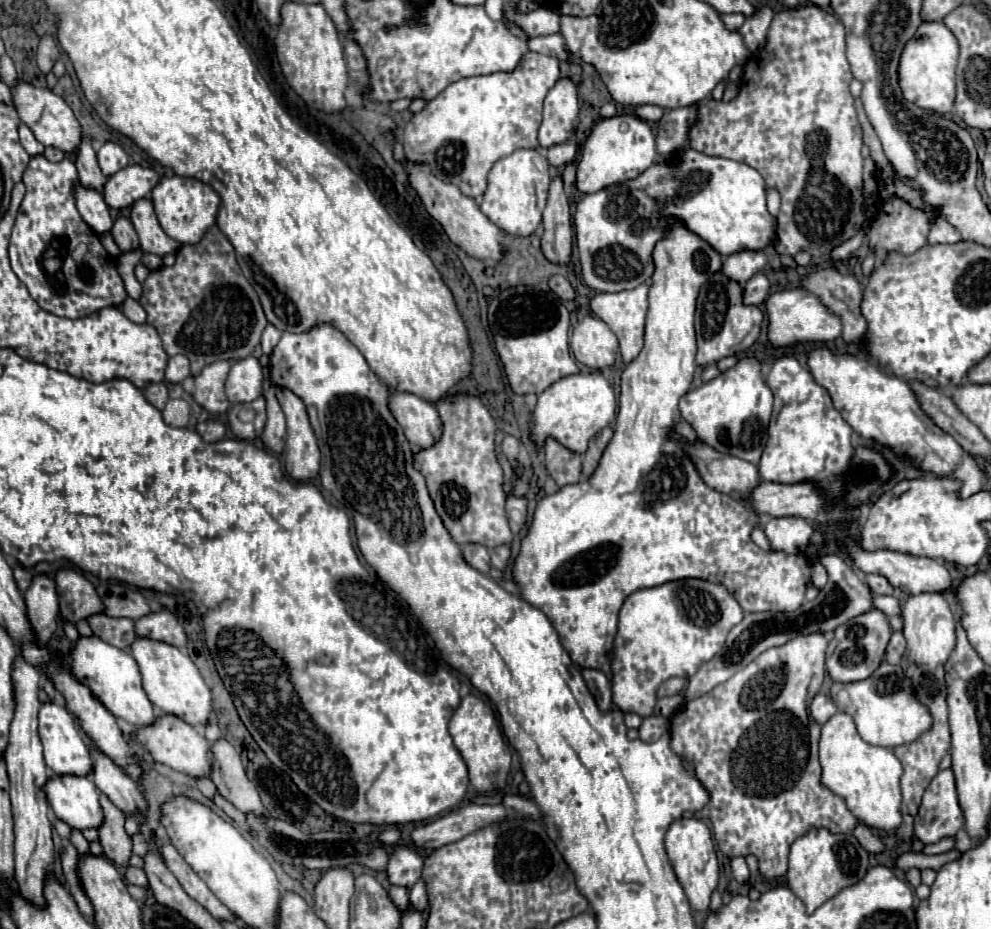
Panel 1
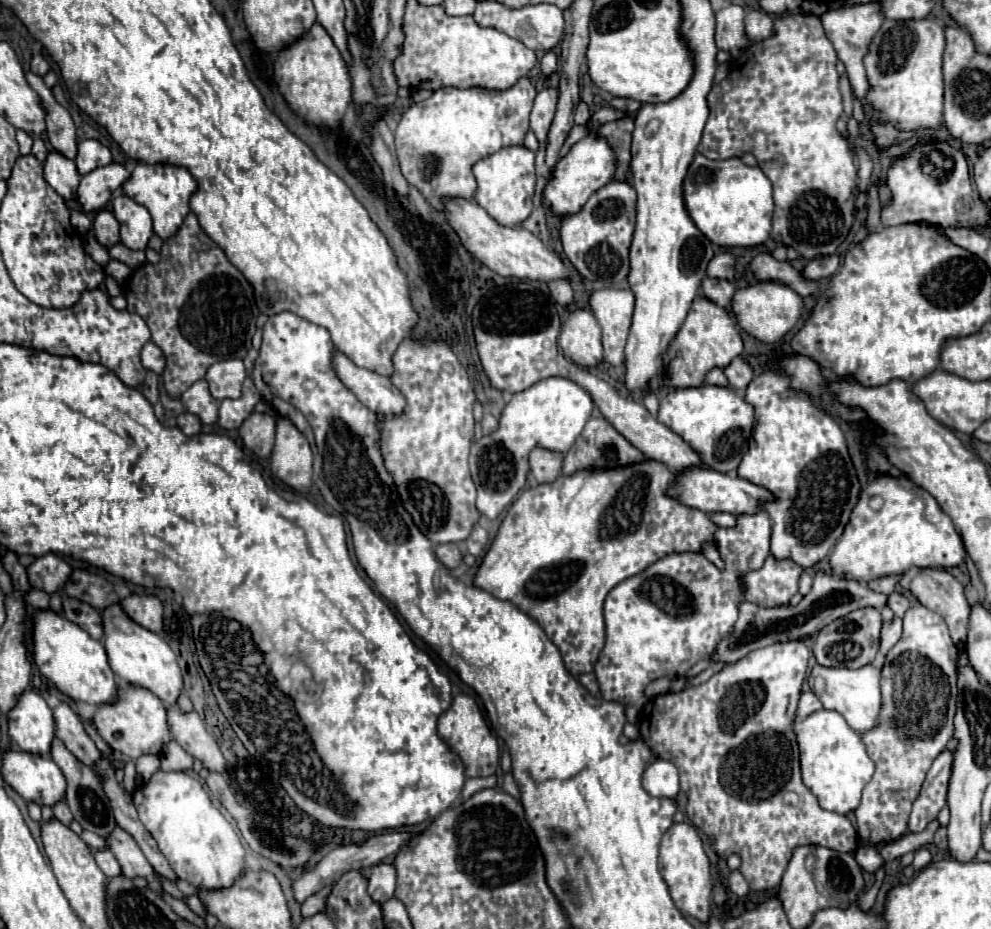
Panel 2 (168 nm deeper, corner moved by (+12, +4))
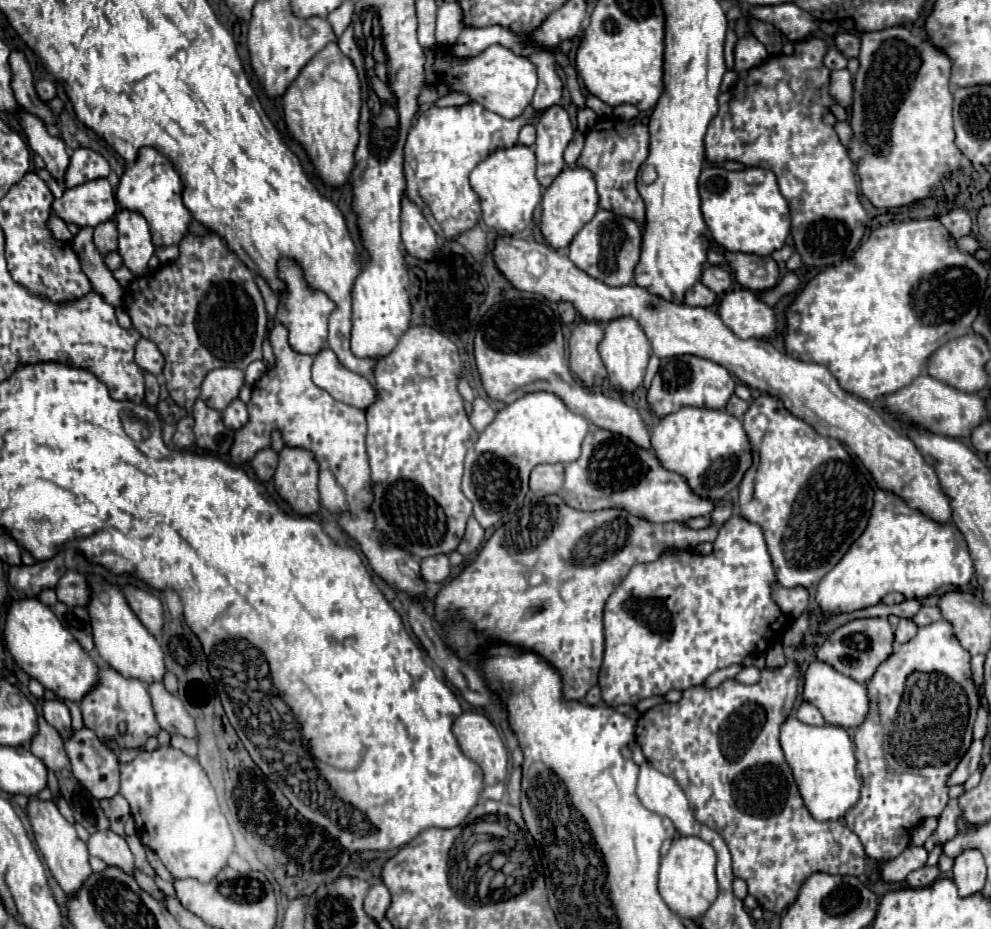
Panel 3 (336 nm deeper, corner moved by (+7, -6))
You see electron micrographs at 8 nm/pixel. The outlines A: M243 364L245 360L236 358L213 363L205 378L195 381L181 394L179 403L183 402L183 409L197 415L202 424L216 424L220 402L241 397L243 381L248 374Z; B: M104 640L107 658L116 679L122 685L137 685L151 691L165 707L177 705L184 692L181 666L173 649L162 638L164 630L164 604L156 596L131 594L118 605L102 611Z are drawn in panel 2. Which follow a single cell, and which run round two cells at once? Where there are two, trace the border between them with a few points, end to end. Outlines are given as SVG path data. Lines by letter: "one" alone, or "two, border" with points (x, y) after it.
A: two, border (203, 378), (206, 380), (210, 394), (220, 401)
B: two, border (120, 604), (122, 610), (131, 619), (160, 635)

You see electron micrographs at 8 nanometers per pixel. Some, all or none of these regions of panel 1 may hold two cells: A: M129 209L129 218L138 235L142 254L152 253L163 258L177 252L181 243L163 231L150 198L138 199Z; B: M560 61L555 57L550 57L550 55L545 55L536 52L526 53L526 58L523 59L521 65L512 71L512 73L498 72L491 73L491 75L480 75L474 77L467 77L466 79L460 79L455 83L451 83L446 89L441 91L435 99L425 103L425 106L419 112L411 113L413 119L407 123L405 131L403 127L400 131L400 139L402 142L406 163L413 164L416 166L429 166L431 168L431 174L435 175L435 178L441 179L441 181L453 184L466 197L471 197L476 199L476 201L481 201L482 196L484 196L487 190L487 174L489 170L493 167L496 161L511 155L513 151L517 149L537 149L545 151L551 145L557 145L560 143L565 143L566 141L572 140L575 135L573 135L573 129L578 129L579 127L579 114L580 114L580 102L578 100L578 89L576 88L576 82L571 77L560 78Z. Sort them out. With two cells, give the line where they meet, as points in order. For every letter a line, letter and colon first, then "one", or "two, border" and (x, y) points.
A: one
B: two, border (560, 78), (550, 88), (542, 102), (541, 121), (537, 132), (540, 147)

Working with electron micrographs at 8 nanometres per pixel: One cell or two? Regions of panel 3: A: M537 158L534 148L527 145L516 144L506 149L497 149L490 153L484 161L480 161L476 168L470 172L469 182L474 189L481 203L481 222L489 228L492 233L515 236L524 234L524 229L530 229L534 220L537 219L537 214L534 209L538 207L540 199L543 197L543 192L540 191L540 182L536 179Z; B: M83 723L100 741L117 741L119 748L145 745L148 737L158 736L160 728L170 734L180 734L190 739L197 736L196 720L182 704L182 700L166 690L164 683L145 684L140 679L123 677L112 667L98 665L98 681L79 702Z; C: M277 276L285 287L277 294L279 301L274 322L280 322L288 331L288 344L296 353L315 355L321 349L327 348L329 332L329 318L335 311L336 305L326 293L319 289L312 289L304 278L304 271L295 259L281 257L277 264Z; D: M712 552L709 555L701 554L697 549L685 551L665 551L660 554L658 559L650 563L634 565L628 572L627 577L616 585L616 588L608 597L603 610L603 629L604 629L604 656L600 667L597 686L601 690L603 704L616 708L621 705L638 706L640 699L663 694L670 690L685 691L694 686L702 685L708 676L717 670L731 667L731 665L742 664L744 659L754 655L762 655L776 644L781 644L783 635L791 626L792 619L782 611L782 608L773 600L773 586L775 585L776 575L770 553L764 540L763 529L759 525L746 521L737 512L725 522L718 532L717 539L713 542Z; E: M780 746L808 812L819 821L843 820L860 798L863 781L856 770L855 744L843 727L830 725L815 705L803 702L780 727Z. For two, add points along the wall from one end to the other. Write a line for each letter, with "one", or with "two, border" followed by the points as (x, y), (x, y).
A: one
B: two, border (147, 684), (152, 712), (155, 715), (155, 721), (160, 727)
C: one
D: one
E: two, border (794, 713), (799, 720), (808, 724), (821, 725), (826, 721)

